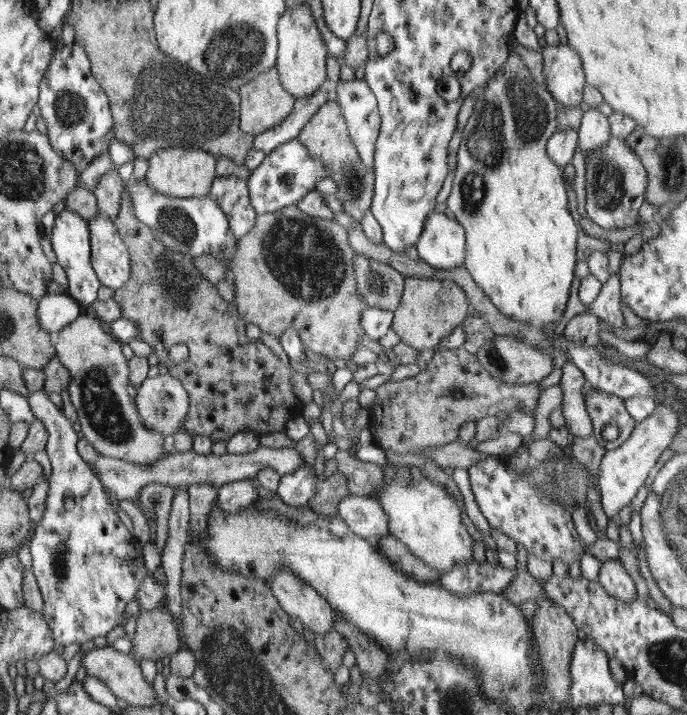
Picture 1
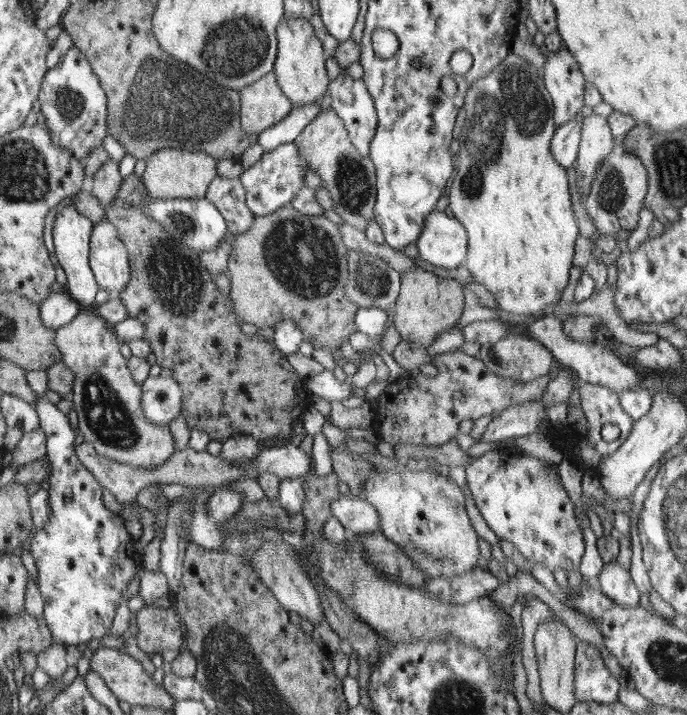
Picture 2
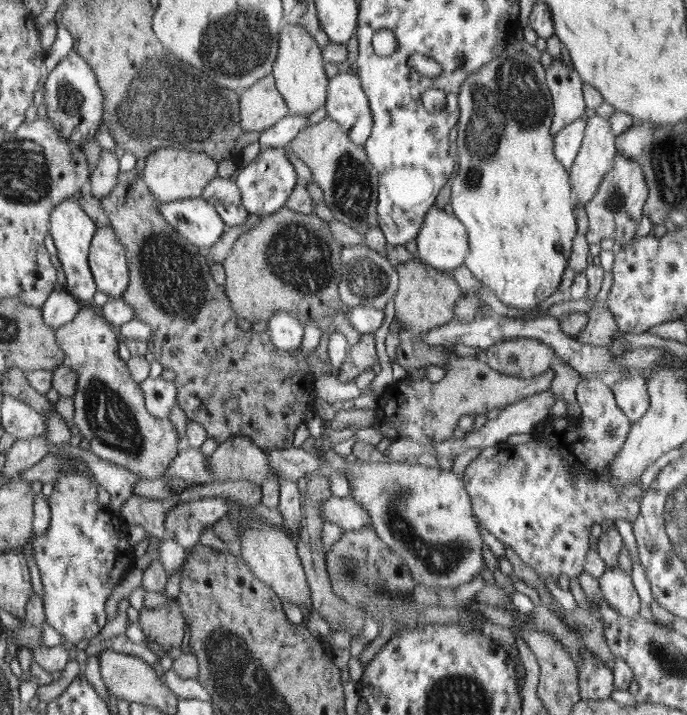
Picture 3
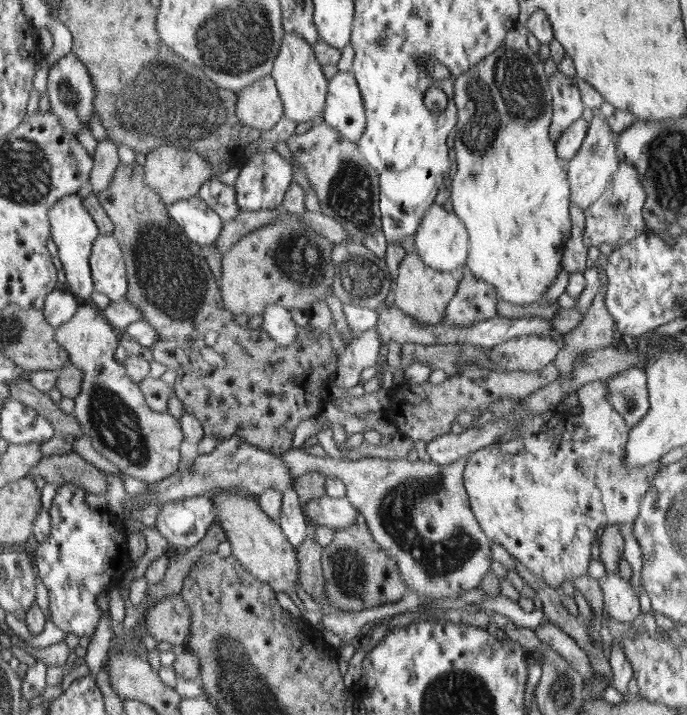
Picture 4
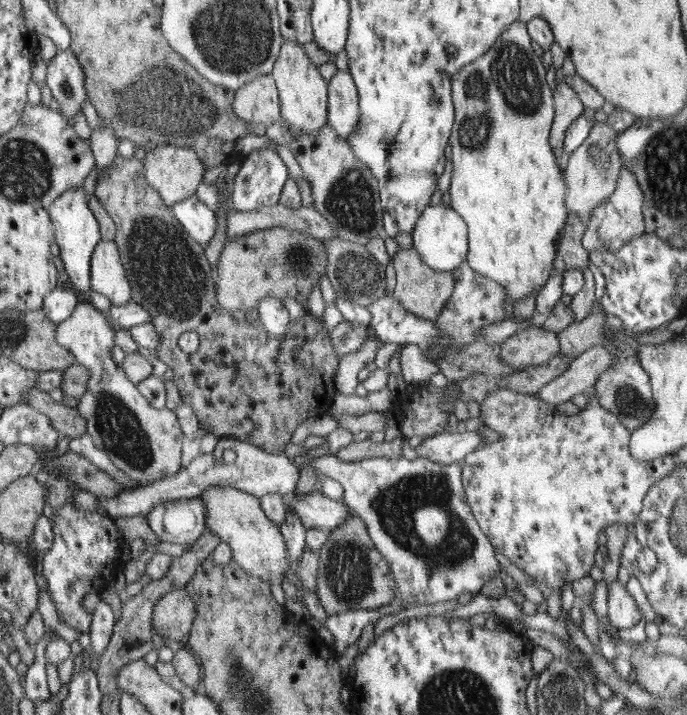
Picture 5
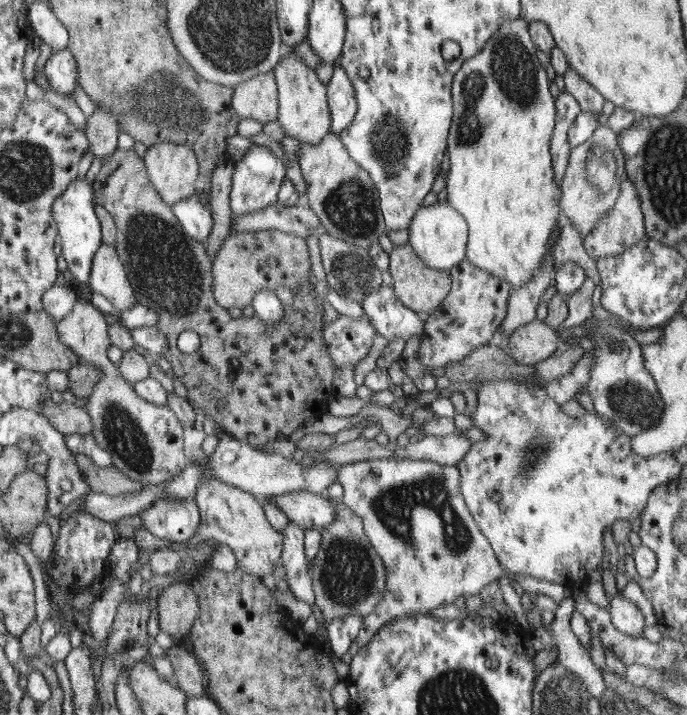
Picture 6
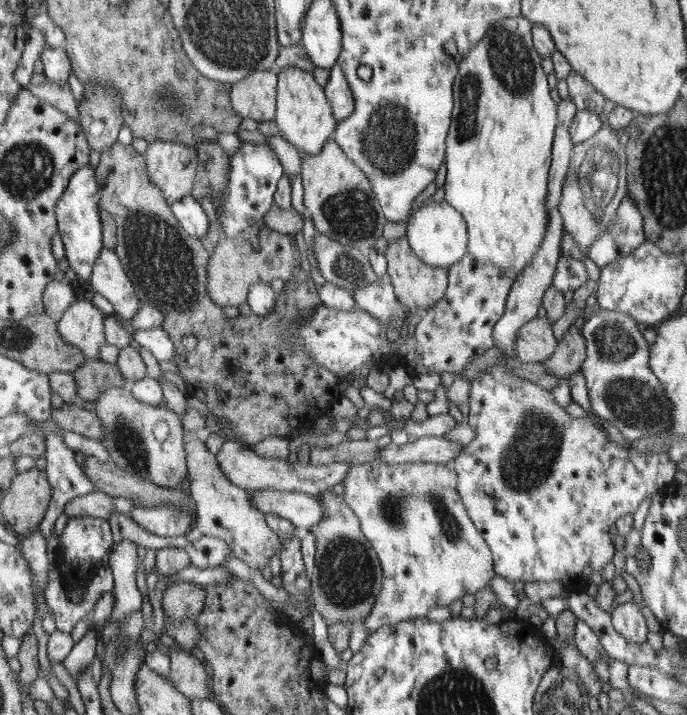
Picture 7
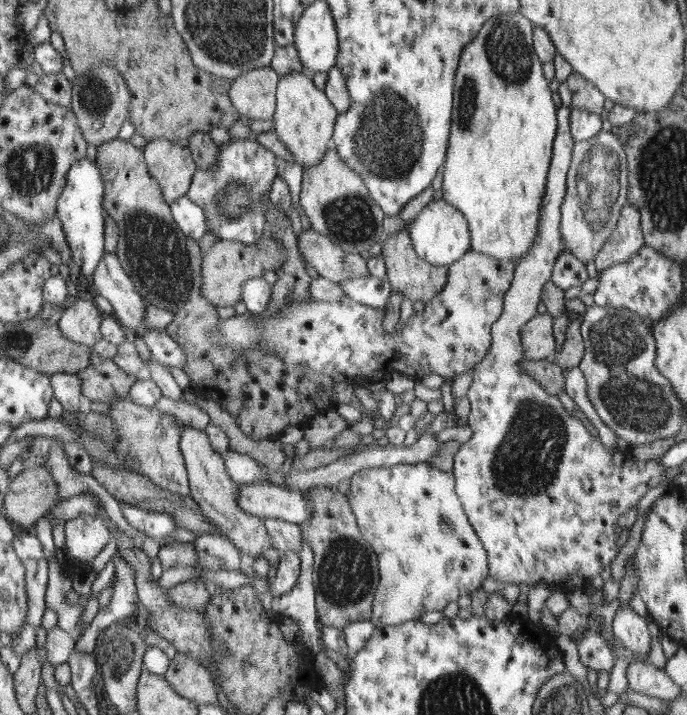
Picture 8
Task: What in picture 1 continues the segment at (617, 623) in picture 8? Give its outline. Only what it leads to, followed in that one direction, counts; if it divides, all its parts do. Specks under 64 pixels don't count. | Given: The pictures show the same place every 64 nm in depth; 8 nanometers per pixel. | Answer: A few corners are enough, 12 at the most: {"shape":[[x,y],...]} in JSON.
{"shape":[[619,559],[602,563],[597,579],[610,596],[636,600],[634,580]]}

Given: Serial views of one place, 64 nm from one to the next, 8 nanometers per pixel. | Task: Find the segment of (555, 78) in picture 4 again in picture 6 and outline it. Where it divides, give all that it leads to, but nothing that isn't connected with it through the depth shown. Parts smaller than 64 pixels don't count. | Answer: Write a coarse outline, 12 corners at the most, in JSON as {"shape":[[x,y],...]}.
{"shape":[[566,90],[555,100],[556,124],[550,150],[553,180],[563,182],[570,143],[568,130],[580,113]]}

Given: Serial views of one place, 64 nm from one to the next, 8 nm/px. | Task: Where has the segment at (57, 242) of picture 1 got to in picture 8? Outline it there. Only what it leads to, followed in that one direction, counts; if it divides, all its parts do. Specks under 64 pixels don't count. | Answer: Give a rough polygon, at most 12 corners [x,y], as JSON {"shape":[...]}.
{"shape":[[97,161],[67,173],[58,219],[80,276],[106,254],[106,182]]}

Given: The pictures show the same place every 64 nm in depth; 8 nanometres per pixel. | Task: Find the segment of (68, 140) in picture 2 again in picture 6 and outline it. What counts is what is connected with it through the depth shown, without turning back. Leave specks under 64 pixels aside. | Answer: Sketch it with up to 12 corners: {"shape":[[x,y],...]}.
{"shape":[[67,49],[45,64],[54,91],[74,98],[79,66]]}

